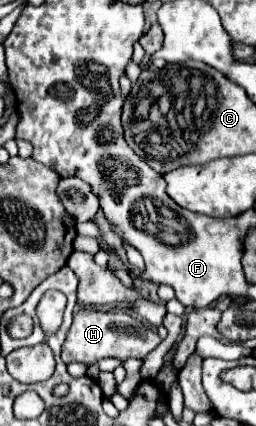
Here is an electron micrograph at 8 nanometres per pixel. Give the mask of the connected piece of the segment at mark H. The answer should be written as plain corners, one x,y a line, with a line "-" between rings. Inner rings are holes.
80,308
74,314
74,322
70,326
68,338
62,348
62,360
66,364
70,362
84,362
84,364
94,364
102,358
144,358
148,352
152,352
160,344
160,336
146,328
138,318
128,316
124,312
100,312
92,308

